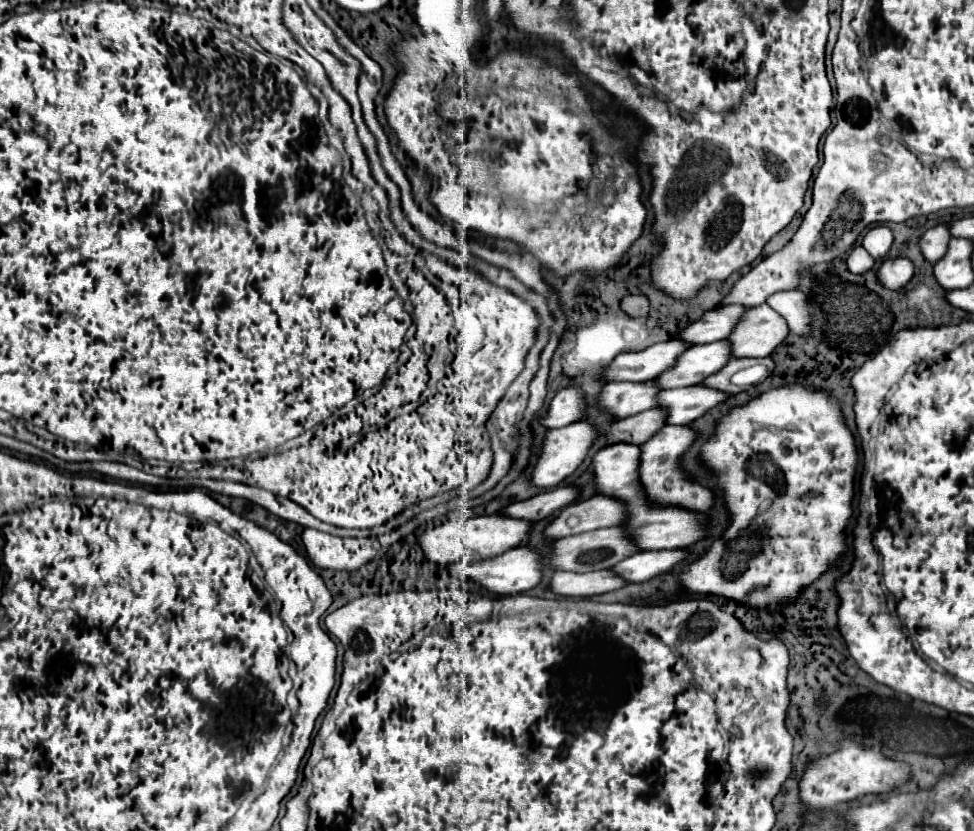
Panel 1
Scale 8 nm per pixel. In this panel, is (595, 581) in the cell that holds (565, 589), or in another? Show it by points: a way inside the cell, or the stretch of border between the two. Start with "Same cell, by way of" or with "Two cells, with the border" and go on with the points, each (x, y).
Same cell, by way of (580, 584)

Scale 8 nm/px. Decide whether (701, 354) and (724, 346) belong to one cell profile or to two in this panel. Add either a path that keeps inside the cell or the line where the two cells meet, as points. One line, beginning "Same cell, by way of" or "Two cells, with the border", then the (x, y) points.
Same cell, by way of (713, 350)

